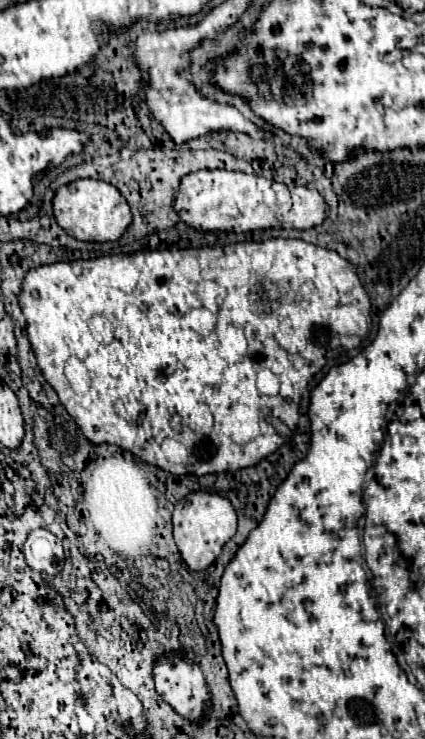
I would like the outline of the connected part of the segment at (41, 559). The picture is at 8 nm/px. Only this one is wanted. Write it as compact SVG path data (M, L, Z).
M36 529L28 535L24 543L24 555L32 569L44 571L46 575L56 575L65 564L62 541L48 529Z

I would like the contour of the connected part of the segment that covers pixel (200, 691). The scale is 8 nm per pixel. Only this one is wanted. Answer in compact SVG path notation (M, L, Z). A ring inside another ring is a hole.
M166 653L154 665L154 681L156 691L176 713L190 721L202 719L210 691L200 667L184 661L178 653Z

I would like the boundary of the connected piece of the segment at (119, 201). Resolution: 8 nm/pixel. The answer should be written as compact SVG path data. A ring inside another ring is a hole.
M78 179L70 185L62 185L54 197L54 217L58 225L72 237L80 241L118 241L130 227L130 205L120 195L120 191L100 179Z

